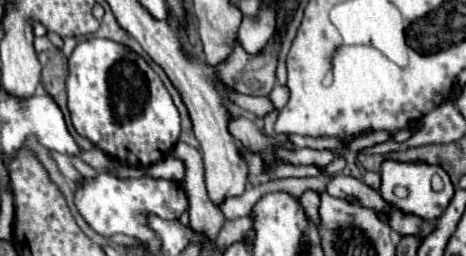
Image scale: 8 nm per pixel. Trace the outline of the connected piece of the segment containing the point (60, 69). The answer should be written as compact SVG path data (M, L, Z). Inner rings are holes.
M53 47L51 51L45 51L39 55L39 61L43 65L43 89L45 93L51 93L55 97L55 103L59 105L61 111L65 109L65 77L67 77L67 57Z

